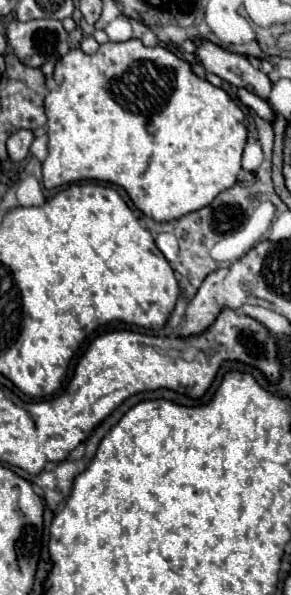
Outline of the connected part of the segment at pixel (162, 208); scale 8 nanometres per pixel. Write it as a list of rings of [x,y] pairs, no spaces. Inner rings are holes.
[[[132,38],[128,42],[120,42],[120,44],[106,42],[92,56],[88,56],[80,48],[76,48],[76,50],[70,50],[66,56],[60,58],[58,72],[62,72],[62,80],[56,86],[56,90],[52,90],[46,96],[48,140],[50,140],[48,142],[48,158],[42,164],[46,188],[56,188],[56,186],[78,182],[78,180],[112,182],[112,184],[122,186],[128,192],[128,196],[132,198],[132,202],[136,204],[136,208],[140,208],[148,218],[152,218],[156,222],[168,222],[168,220],[176,220],[184,214],[190,214],[190,212],[196,212],[196,210],[208,206],[220,192],[224,192],[236,184],[236,176],[240,172],[240,158],[242,158],[242,150],[244,150],[246,134],[248,134],[246,126],[244,126],[244,112],[222,88],[216,88],[210,82],[200,80],[192,72],[192,64],[186,60],[180,60],[168,48],[164,48],[164,46],[148,48],[136,38]]]

